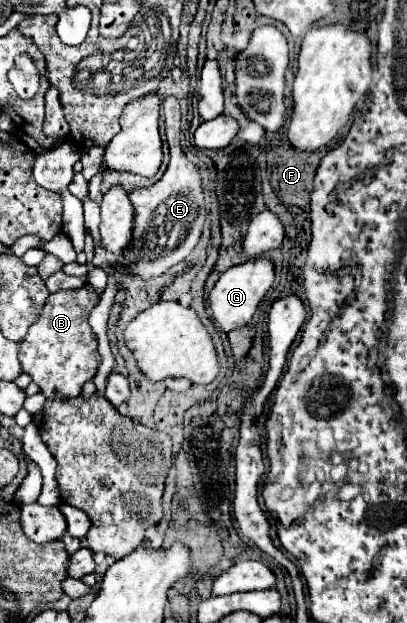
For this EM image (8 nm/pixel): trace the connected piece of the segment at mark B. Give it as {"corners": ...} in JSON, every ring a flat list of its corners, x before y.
{"corners":[[91,285,51,293,41,315,19,343,21,369,33,379,33,383,47,399,73,399,81,393,83,385,95,377,99,353,87,317,97,303,99,295,93,291]]}

